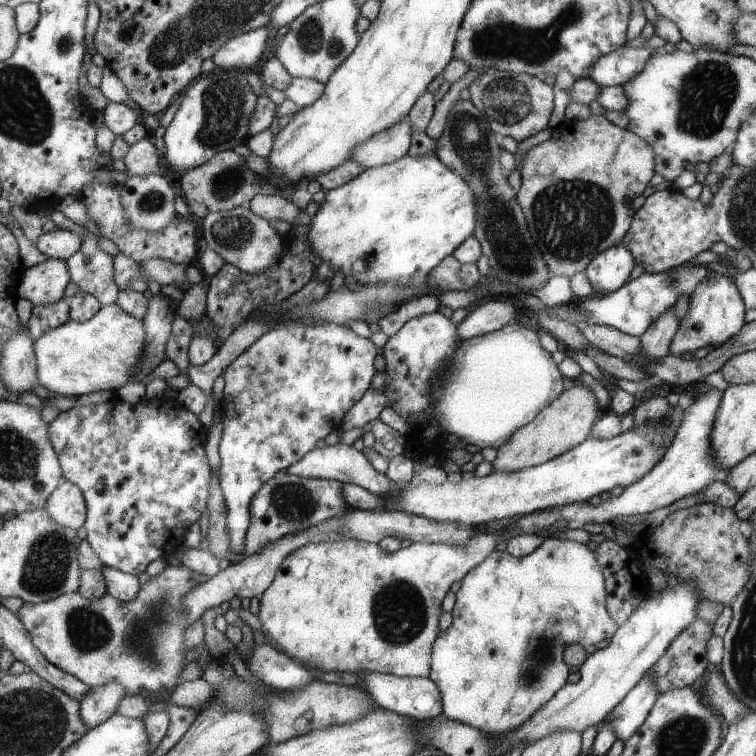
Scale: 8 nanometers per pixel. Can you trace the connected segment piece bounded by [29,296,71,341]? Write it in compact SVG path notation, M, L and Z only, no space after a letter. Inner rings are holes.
M64 296L59 302L46 305L35 305L33 317L29 322L29 328L32 330L32 338L36 341L38 336L42 336L46 330L52 330L62 326L69 320L70 299Z

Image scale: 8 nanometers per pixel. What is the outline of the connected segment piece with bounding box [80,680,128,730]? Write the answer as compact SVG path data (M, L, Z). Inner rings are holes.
M112 680L99 686L92 686L90 692L80 700L83 722L90 728L103 724L110 716L118 713L119 704L128 690Z

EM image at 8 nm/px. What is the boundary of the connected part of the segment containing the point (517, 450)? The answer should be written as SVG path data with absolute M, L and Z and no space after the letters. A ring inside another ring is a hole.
M567 383L557 398L554 398L529 424L516 430L511 439L498 448L498 456L491 463L493 470L518 472L552 461L556 456L567 453L574 446L587 441L596 418L598 418L598 400L592 394L592 390L582 384L571 386Z

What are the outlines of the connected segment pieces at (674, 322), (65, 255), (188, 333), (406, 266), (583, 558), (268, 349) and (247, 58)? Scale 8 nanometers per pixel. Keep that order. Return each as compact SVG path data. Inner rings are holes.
M674 306L669 310L664 310L664 314L660 314L659 319L639 337L642 340L640 342L642 354L646 352L652 358L667 356L670 342L677 332L680 320L674 312Z
M57 229L40 236L35 246L49 259L61 259L66 261L82 245L81 236L76 230Z
M175 311L170 336L165 347L165 356L166 359L173 361L178 366L179 374L186 374L186 376L193 372L189 358L193 333L191 324L178 316Z
M407 154L395 162L368 168L356 176L354 180L346 182L344 186L330 190L328 194L326 194L326 200L322 202L322 206L320 206L320 209L312 218L312 223L309 225L308 242L310 243L310 249L313 253L320 256L322 260L330 260L335 271L341 270L346 278L352 278L353 281L364 282L364 284L366 284L366 282L368 282L368 284L374 284L374 282L394 280L394 282L404 282L404 284L414 284L414 286L424 288L422 284L427 282L428 274L431 273L444 258L459 249L462 242L467 241L467 239L475 233L478 222L479 202L476 199L476 192L472 190L471 183L468 182L467 179L464 179L463 175L460 175L456 170L452 170L452 168L447 166L436 154L416 156Z
M553 537L544 540L543 544L540 544L531 554L524 557L511 556L501 545L482 564L476 566L467 577L461 579L461 583L455 590L456 605L452 609L453 624L447 630L440 632L434 643L431 674L428 674L428 678L439 687L440 698L442 698L441 715L444 718L456 720L456 722L464 722L464 724L480 730L484 736L490 736L490 738L496 738L496 740L504 740L504 738L516 734L516 730L526 725L544 705L564 688L570 668L564 666L562 654L564 654L568 644L576 642L576 644L581 644L584 649L587 649L590 645L598 647L604 645L615 637L619 625L608 614L604 590L606 588L604 588L602 566L596 560L596 554L591 545L580 544L574 542L574 540L558 540Z
M288 322L278 324L276 328L262 334L255 344L242 352L232 364L228 364L222 376L225 380L224 398L221 400L224 418L224 433L220 442L222 459L220 474L221 490L226 502L226 530L230 538L230 550L227 558L238 556L247 549L247 530L251 526L251 503L262 487L271 481L277 473L285 472L288 466L307 457L316 442L326 438L336 422L344 418L348 408L366 394L370 386L376 386L384 392L386 374L376 374L374 358L378 356L376 346L371 340L359 336L348 326L338 324L300 324Z
M267 26L236 34L235 38L230 38L216 50L215 57L212 58L215 66L223 68L250 68L256 66L266 50L270 29Z

